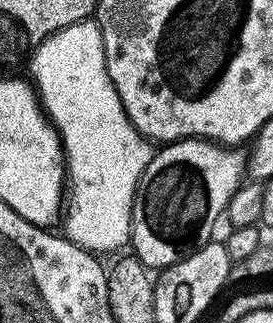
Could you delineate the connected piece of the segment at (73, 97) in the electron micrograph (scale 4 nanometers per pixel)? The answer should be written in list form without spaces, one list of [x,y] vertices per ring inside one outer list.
[[[92,18],[71,25],[43,41],[31,56],[31,67],[32,63],[31,79],[35,84],[37,98],[41,100],[49,122],[61,136],[61,144],[65,146],[67,202],[63,207],[63,234],[84,251],[120,252],[120,247],[130,242],[133,233],[133,198],[143,177],[143,169],[147,169],[154,157],[154,144],[144,139],[135,125],[131,125],[123,109],[123,101],[119,101],[119,93],[115,93],[115,85],[111,85],[111,77],[107,77],[103,37]]]

